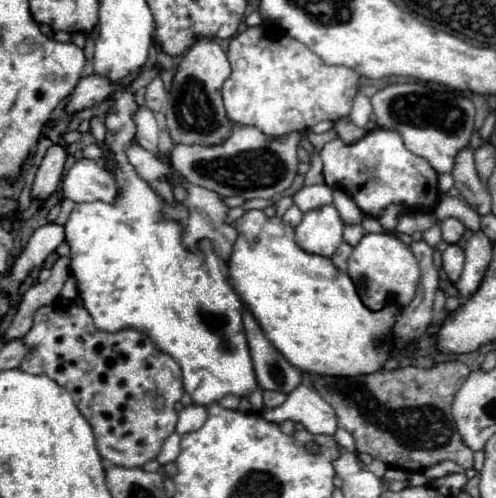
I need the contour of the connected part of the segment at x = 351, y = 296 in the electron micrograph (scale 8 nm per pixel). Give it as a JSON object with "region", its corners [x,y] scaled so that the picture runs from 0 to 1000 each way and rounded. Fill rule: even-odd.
{"region":[[[524,420],[496,424],[484,440],[472,444],[480,480],[460,528],[460,564],[468,580],[488,596],[496,620],[512,633],[536,681],[601,741],[641,749],[641,753],[681,753],[681,757],[718,757],[754,749],[774,737],[786,721],[790,697],[790,657],[802,633],[802,616],[782,608],[770,624],[742,624],[702,556],[702,548],[681,544],[661,516],[625,512],[609,504],[593,484],[593,460],[569,448],[565,436],[536,436]],[[770,685],[770,697],[758,689]]]}

